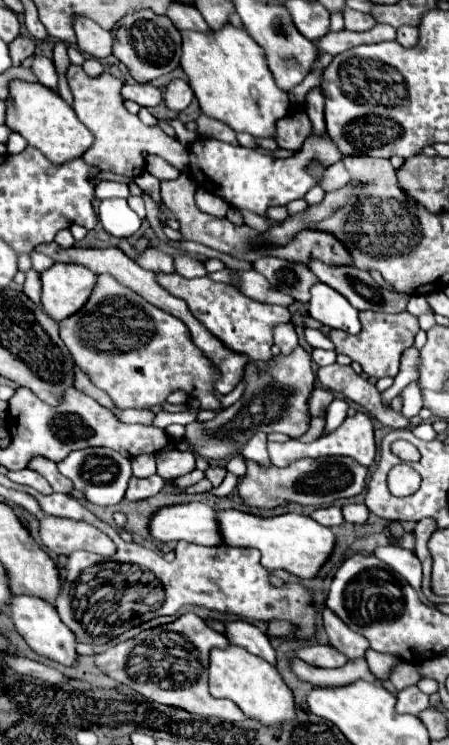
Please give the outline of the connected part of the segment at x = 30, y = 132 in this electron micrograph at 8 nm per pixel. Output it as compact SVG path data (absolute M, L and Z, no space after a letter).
M13 79L9 83L9 97L5 103L9 105L5 125L11 127L13 131L21 133L29 145L43 151L43 155L49 157L49 161L53 161L57 165L81 157L93 143L93 135L75 117L73 107L57 91L53 91L41 83Z

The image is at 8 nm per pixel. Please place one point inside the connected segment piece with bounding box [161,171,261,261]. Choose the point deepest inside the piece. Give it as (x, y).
(177, 195)

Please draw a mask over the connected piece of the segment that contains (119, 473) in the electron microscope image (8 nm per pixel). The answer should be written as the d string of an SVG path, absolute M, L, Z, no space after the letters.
M89 447L89 449L73 451L63 461L59 461L57 467L61 475L65 475L73 483L73 489L81 491L89 503L101 507L117 505L125 497L127 483L131 477L131 461L107 447Z

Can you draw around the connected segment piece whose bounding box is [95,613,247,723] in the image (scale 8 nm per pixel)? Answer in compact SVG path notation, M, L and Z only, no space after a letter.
M183 613L173 623L145 629L137 637L117 643L115 647L95 655L95 663L105 675L131 687L151 701L181 707L201 717L221 717L237 723L247 719L243 711L233 701L213 699L207 691L209 653L213 647L225 649L227 645L227 637L207 627L201 617L195 613Z

